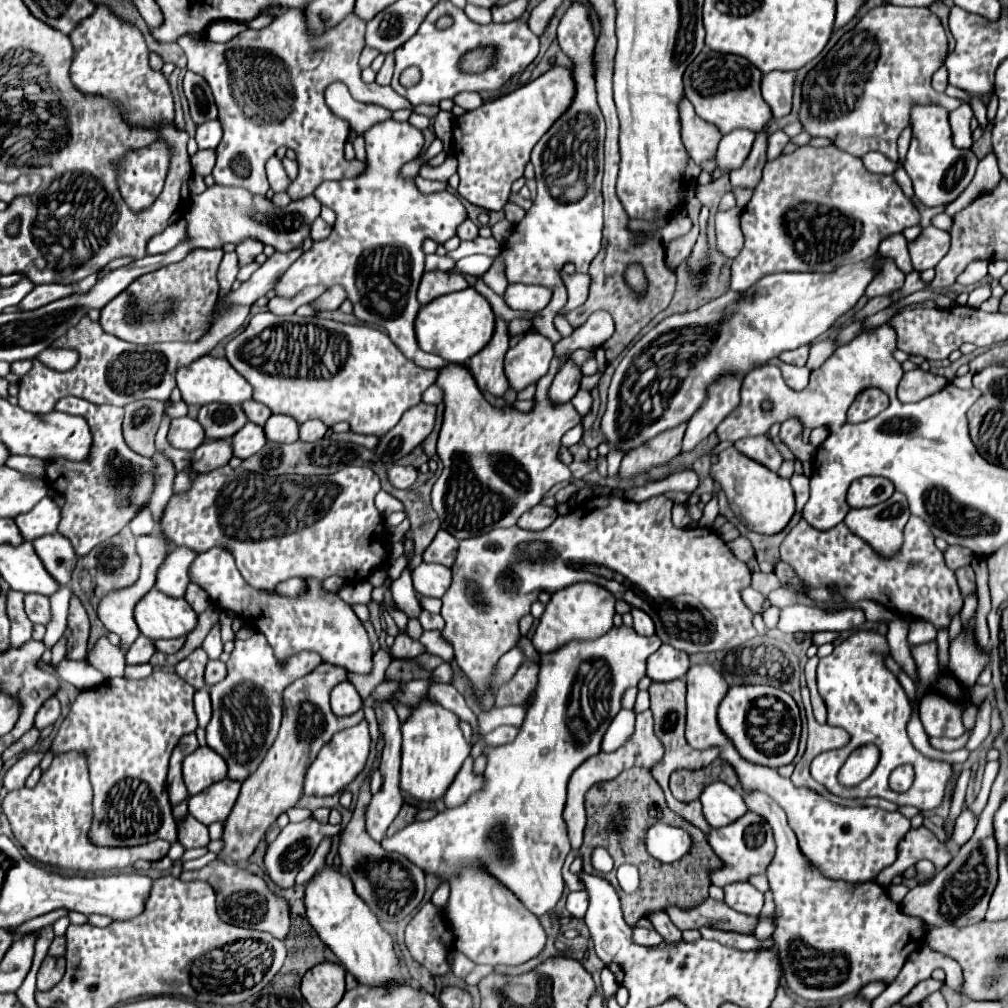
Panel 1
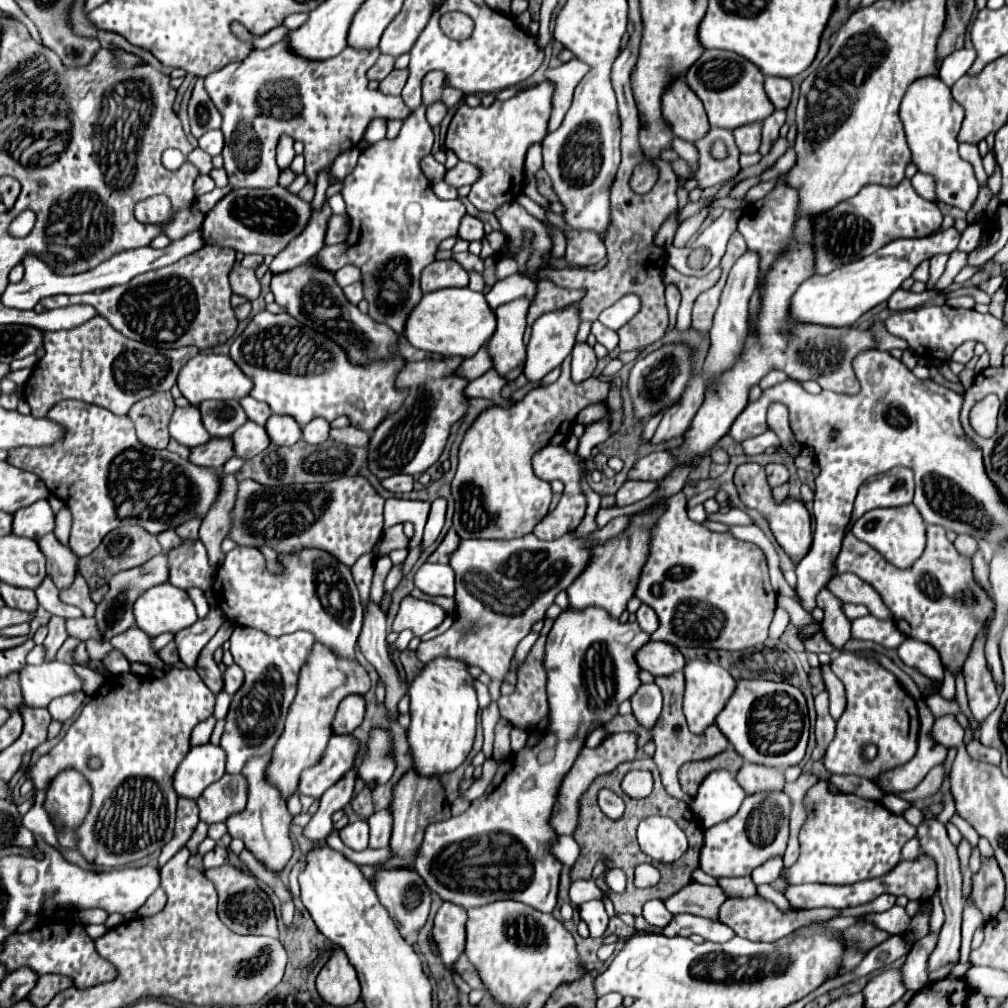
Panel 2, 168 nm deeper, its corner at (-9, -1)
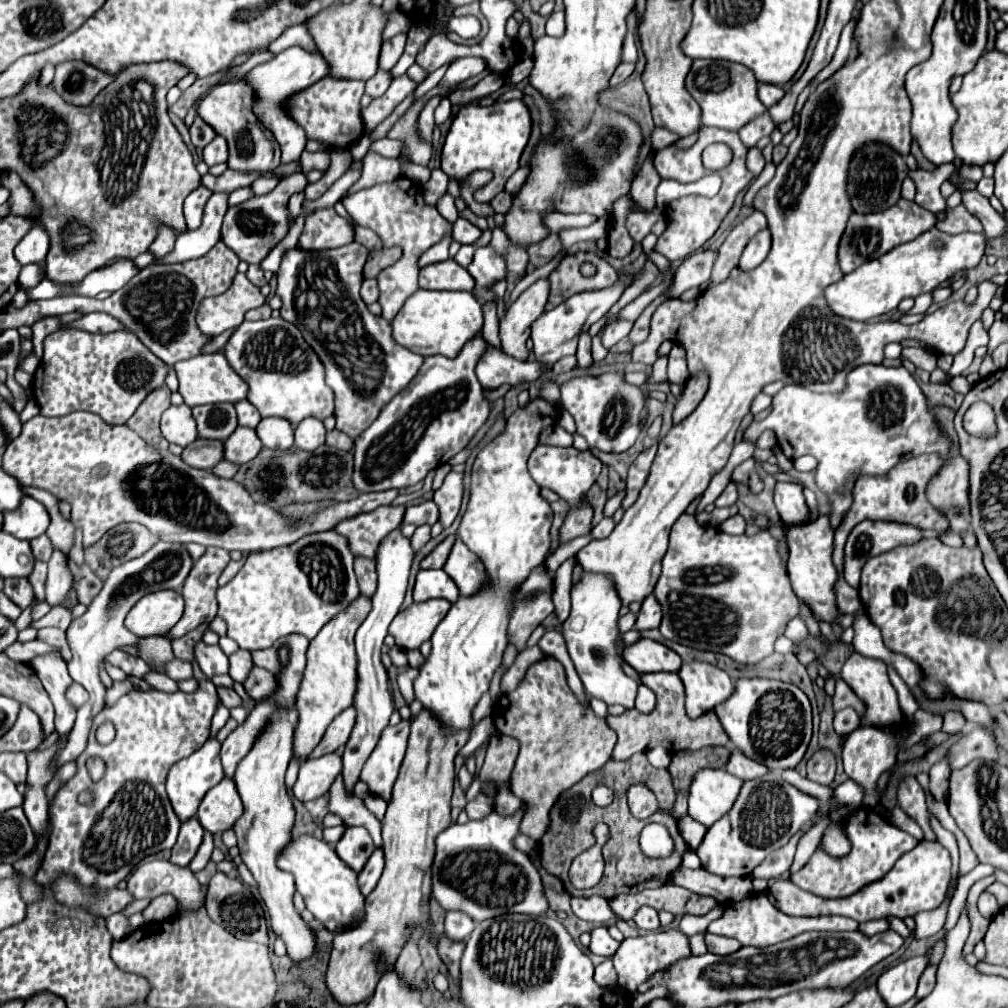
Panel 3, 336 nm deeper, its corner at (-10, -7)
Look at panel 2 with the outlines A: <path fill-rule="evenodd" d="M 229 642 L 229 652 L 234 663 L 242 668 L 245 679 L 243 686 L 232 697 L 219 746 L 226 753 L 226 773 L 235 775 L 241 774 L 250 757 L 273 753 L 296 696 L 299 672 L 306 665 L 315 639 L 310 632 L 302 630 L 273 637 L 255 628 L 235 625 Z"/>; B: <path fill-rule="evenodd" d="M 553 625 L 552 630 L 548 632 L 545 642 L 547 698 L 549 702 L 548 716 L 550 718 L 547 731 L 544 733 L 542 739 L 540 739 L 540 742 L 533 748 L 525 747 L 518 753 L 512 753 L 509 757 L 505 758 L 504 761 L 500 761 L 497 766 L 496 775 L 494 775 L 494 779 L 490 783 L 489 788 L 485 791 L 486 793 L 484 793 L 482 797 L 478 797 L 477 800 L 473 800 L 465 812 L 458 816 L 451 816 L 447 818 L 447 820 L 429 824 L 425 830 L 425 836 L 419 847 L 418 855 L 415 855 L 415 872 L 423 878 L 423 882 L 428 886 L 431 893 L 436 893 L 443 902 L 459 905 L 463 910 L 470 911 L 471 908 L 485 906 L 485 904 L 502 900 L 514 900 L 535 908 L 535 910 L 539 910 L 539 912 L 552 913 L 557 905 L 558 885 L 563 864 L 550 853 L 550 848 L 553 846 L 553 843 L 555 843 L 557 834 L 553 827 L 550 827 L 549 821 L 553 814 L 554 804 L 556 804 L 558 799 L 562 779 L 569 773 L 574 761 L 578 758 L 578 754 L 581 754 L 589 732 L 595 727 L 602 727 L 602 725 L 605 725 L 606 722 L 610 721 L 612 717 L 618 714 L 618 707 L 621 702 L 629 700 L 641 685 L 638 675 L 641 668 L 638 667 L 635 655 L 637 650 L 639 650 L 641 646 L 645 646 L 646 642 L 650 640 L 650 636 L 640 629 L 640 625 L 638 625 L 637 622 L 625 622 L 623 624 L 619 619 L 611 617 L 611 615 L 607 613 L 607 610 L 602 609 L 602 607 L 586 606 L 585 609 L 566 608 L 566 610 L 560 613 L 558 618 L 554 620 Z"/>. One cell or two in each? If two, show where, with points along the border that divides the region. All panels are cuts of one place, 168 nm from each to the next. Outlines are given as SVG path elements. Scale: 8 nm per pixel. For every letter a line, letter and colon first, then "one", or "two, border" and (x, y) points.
A: one
B: one

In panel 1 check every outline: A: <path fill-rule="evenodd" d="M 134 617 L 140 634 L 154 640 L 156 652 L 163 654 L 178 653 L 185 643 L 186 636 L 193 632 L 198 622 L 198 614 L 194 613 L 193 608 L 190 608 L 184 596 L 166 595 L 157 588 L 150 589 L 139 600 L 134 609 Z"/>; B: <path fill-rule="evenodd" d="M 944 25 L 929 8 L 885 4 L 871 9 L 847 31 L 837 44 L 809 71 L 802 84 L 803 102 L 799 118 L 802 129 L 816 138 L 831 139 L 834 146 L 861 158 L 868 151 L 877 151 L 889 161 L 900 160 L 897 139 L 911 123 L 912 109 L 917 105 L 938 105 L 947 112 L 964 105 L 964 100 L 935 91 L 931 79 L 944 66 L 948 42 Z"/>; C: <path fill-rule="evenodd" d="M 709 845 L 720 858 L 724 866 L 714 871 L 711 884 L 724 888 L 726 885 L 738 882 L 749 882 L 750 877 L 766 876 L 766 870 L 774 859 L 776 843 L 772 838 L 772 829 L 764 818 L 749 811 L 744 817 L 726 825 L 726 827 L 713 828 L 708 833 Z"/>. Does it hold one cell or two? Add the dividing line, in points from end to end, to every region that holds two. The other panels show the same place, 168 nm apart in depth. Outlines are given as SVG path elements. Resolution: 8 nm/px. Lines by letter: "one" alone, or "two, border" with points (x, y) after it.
A: two, border (185, 637), (157, 638), (154, 640)
B: one
C: one

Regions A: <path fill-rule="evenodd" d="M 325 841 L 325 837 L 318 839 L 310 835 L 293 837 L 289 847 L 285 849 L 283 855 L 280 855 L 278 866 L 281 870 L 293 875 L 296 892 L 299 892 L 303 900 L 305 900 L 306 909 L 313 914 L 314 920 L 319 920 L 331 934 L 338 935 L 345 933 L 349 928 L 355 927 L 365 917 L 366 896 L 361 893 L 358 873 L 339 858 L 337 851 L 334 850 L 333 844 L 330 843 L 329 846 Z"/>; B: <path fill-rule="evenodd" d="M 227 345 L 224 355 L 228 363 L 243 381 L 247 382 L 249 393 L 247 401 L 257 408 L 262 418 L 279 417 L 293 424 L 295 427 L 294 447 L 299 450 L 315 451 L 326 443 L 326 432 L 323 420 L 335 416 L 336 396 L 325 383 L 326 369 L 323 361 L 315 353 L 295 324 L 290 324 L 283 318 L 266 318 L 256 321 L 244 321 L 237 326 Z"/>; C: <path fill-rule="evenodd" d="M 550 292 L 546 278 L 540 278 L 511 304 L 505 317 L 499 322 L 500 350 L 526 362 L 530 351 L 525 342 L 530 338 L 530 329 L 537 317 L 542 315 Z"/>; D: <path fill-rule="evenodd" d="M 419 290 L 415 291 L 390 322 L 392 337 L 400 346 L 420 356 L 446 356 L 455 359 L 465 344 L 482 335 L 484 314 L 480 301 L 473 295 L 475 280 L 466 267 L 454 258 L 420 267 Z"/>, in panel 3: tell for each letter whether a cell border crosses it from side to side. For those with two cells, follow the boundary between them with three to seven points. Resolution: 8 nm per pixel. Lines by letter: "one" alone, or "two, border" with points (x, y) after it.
A: one
B: two, border (321, 421), (316, 417), (310, 416), (303, 419), (295, 427)
C: one
D: two, border (420, 289), (446, 290), (471, 291)

